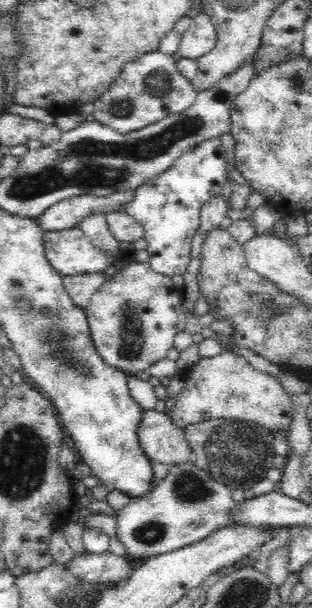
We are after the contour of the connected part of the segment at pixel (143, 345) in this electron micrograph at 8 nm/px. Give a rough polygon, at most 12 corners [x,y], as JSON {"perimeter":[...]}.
{"perimeter":[[129,259],[84,307],[97,354],[128,376],[167,356],[179,281]]}

